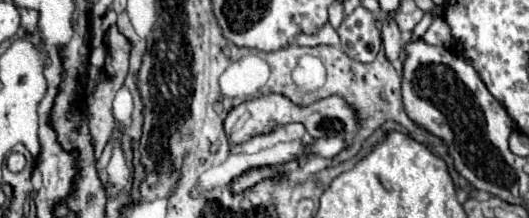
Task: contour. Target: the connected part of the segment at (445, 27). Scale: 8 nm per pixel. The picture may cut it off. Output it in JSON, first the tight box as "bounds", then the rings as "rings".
{"bounds":[423,17,453,47],"rings":[[[437,17],[431,27],[425,31],[423,39],[429,43],[429,45],[439,45],[439,47],[451,47],[453,45],[453,35],[451,35],[451,27],[449,23],[443,19],[443,17]]]}

